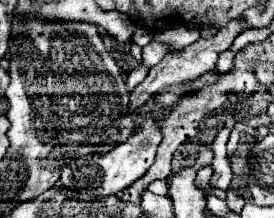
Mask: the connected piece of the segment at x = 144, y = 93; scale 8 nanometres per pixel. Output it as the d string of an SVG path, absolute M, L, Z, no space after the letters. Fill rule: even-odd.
M242 21L228 23L228 25L226 25L224 29L220 29L212 39L198 39L198 41L194 41L192 45L186 45L186 47L180 49L180 51L170 51L170 53L166 53L166 57L164 57L158 65L154 65L154 67L148 71L146 79L144 79L134 91L130 91L130 111L136 113L150 97L154 97L154 95L156 95L158 91L162 91L162 89L168 89L168 87L174 87L174 85L184 85L184 83L196 81L196 79L202 77L204 73L212 71L212 69L216 67L218 53L230 49L234 37L236 37L240 31L244 31L246 27L248 27L248 25L242 23Z

